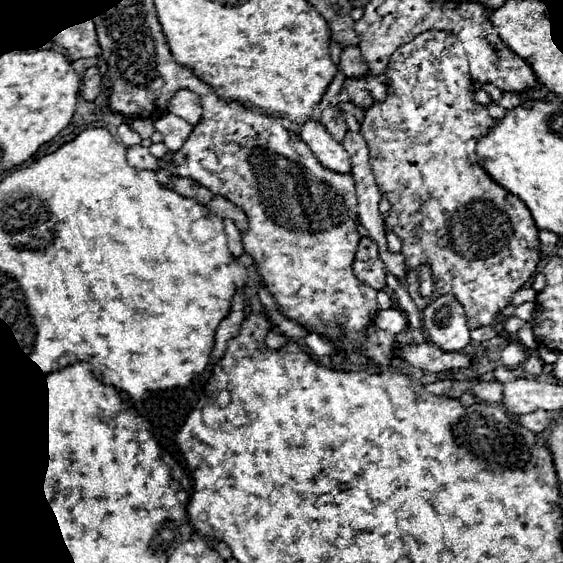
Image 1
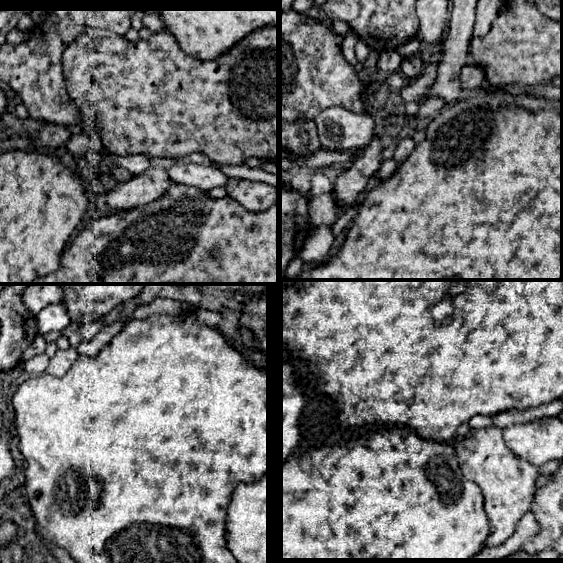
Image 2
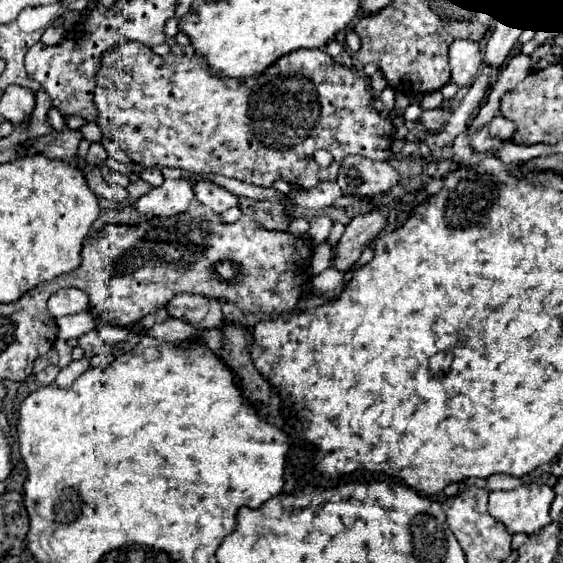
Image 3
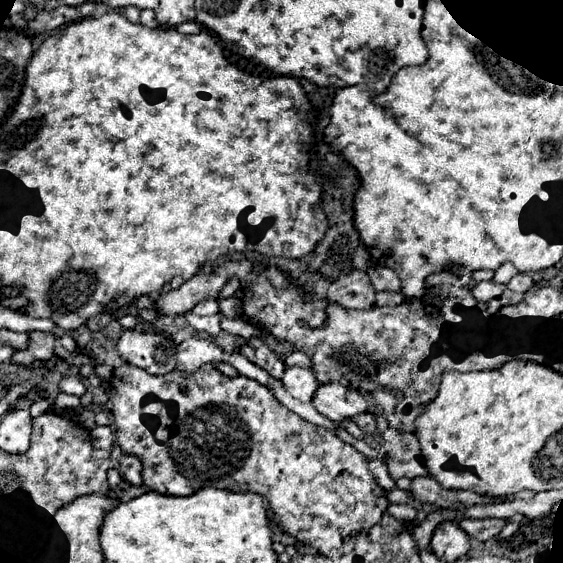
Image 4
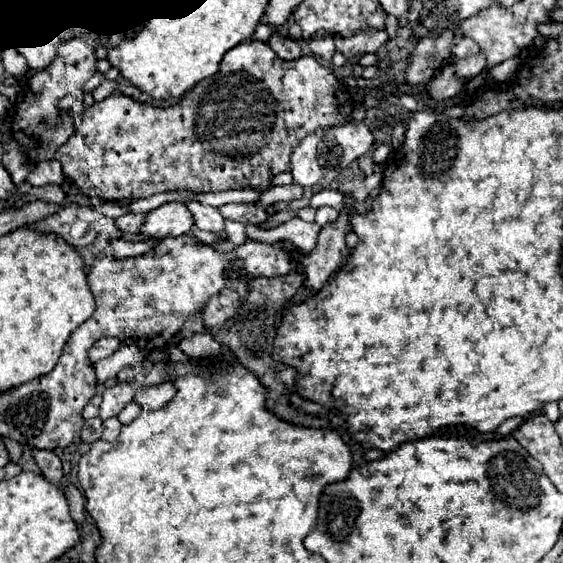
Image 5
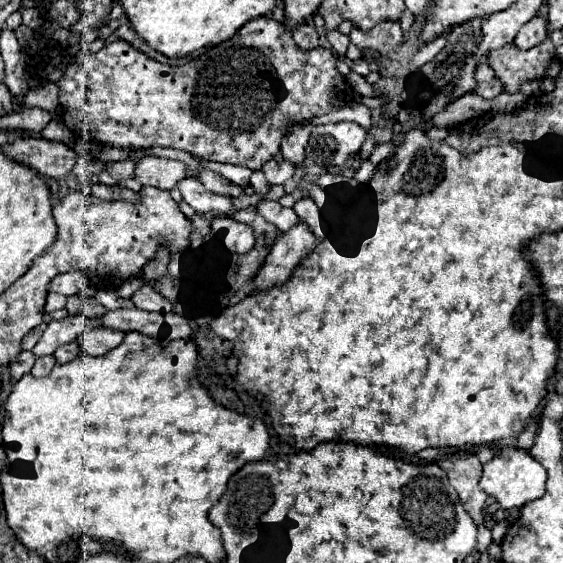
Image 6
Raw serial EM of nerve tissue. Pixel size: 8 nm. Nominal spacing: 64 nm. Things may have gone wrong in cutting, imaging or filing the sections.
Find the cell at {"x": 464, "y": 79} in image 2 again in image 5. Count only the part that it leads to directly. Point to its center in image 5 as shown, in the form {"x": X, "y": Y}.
{"x": 466, "y": 46}

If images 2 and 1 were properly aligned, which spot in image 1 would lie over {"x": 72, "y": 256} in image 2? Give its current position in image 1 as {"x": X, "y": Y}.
{"x": 243, "y": 115}

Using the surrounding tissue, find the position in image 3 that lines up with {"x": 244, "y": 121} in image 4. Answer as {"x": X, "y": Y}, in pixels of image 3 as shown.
{"x": 360, "y": 427}

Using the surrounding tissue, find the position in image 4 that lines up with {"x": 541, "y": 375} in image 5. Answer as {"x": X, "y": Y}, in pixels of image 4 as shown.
{"x": 135, "y": 47}

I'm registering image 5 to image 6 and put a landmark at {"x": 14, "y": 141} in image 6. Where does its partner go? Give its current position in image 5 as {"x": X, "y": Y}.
{"x": 28, "y": 221}

